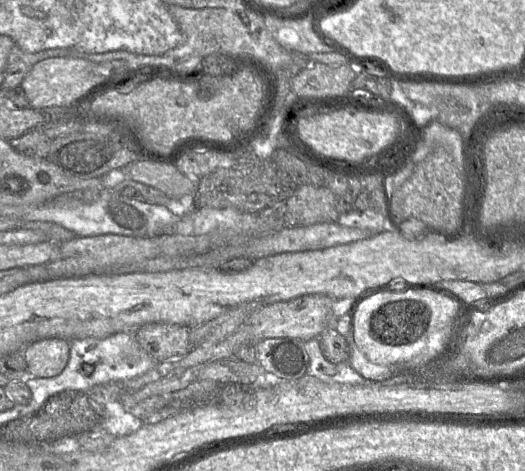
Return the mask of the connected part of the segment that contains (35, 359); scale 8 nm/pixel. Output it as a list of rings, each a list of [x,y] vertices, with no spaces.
[[[49,338],[27,345],[23,349],[27,364],[27,375],[52,378],[59,375],[69,360],[70,342]]]

